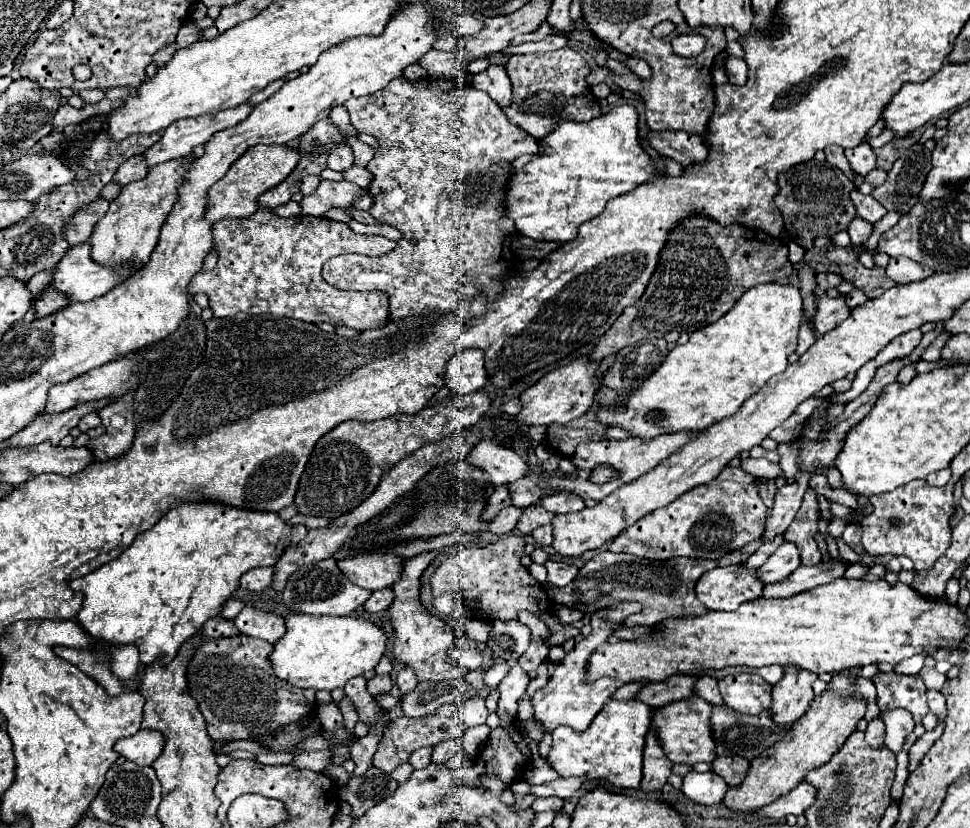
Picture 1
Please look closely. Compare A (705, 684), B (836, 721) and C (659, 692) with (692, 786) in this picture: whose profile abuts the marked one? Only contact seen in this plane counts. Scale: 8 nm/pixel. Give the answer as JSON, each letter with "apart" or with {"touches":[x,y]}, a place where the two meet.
{"A":"apart","B":{"touches":[725,794]},"C":"apart"}

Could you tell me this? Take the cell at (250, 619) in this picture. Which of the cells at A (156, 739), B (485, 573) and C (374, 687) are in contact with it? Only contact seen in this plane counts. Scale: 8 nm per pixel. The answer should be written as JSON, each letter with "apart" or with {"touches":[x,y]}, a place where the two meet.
{"A":"apart","B":"apart","C":"apart"}

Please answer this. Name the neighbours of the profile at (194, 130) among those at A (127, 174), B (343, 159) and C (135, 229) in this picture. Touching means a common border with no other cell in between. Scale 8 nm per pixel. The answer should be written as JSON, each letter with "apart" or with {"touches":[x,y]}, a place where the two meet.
{"A":{"touches":[144,162]},"B":"apart","C":{"touches":[168,160]}}

